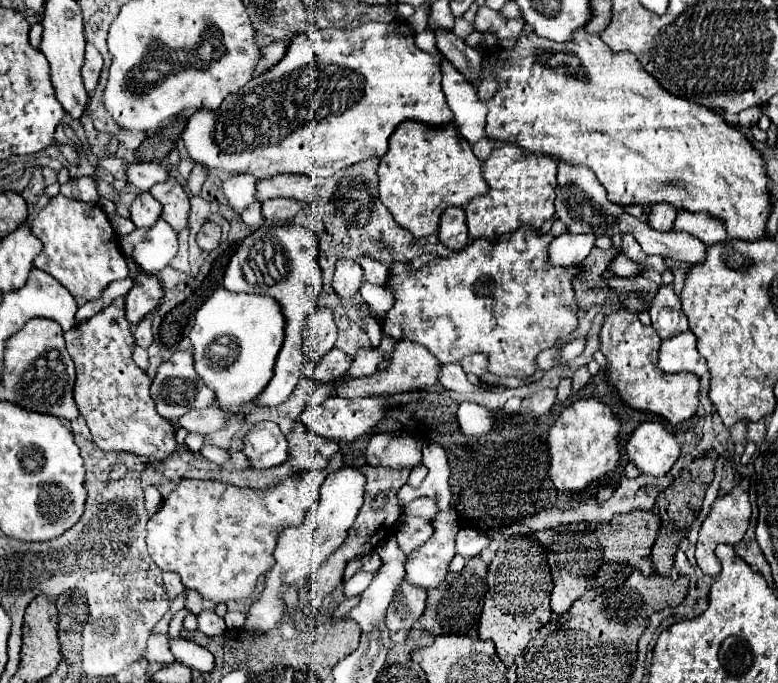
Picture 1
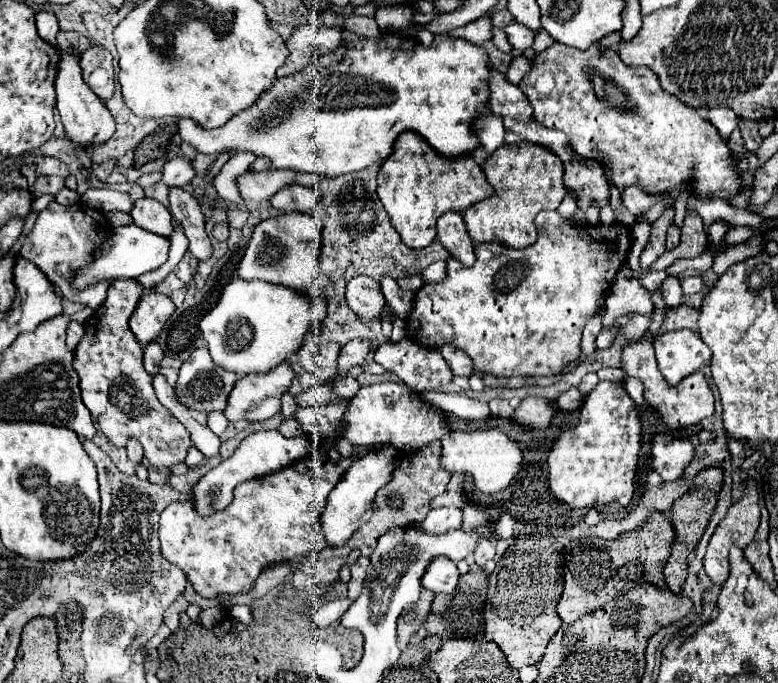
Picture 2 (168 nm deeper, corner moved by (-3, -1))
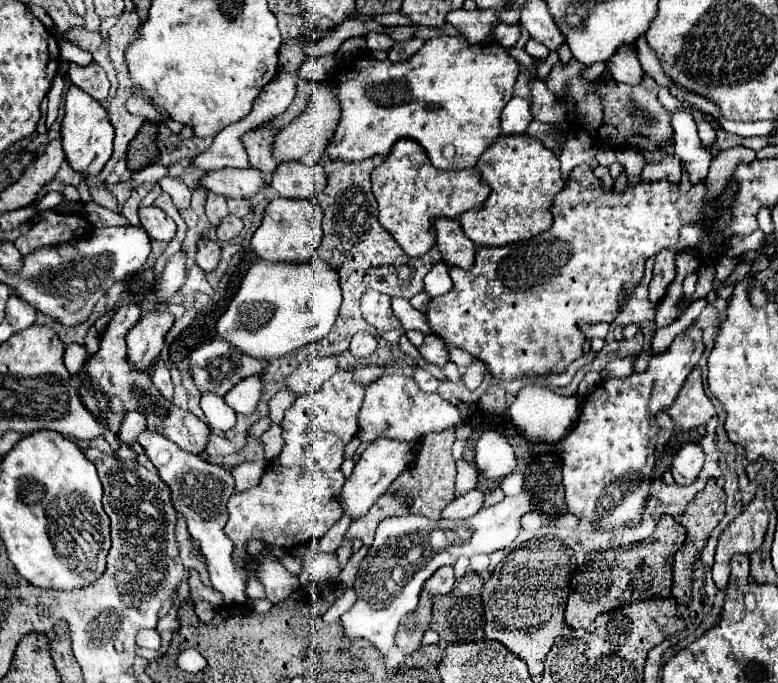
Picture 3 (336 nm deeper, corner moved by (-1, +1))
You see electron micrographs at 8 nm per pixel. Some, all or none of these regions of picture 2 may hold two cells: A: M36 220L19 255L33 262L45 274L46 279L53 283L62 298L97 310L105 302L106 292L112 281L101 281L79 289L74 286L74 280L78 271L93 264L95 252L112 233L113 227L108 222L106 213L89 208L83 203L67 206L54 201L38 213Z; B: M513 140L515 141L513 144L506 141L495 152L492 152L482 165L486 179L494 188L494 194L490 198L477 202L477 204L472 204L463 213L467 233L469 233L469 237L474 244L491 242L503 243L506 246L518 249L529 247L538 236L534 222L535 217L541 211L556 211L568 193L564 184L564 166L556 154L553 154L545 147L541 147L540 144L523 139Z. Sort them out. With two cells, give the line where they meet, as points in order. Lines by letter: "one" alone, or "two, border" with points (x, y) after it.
A: one
B: one

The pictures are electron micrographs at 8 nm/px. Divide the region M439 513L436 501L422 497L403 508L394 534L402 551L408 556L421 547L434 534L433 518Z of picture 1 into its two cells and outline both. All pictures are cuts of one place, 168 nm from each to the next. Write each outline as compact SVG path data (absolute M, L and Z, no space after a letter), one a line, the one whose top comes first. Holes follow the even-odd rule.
M422 497L414 499L409 505L403 508L403 512L414 516L424 517L433 520L434 516L439 513L436 501L432 498Z
M403 512L394 530L395 537L408 556L421 547L434 534L433 520Z

